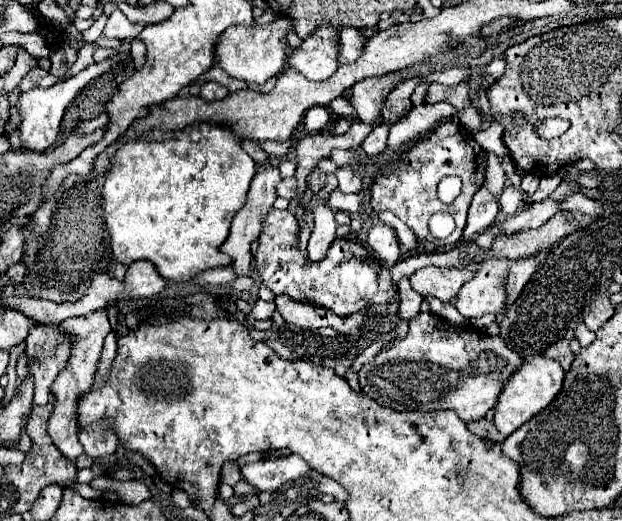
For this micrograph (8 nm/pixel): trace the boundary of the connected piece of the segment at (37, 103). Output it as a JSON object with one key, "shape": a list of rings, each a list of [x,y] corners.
{"shape":[[[104,60],[100,64],[92,64],[88,66],[86,70],[82,70],[80,74],[68,78],[68,80],[62,80],[50,88],[32,88],[28,92],[22,92],[20,94],[20,100],[18,100],[18,116],[20,116],[20,140],[22,140],[22,148],[24,150],[32,150],[32,152],[44,152],[48,150],[54,142],[56,142],[56,136],[58,136],[58,130],[60,130],[60,122],[62,122],[62,116],[64,116],[64,110],[66,106],[76,98],[76,94],[94,78],[102,76],[104,72],[112,70],[114,66],[118,64],[118,60]]]}

